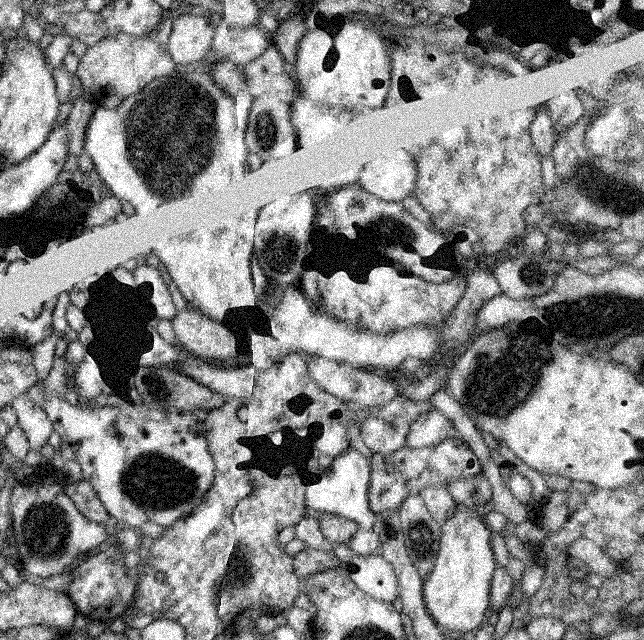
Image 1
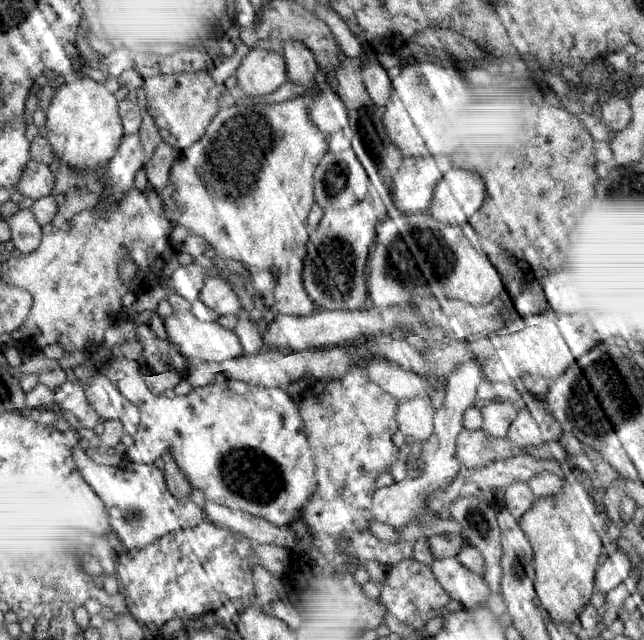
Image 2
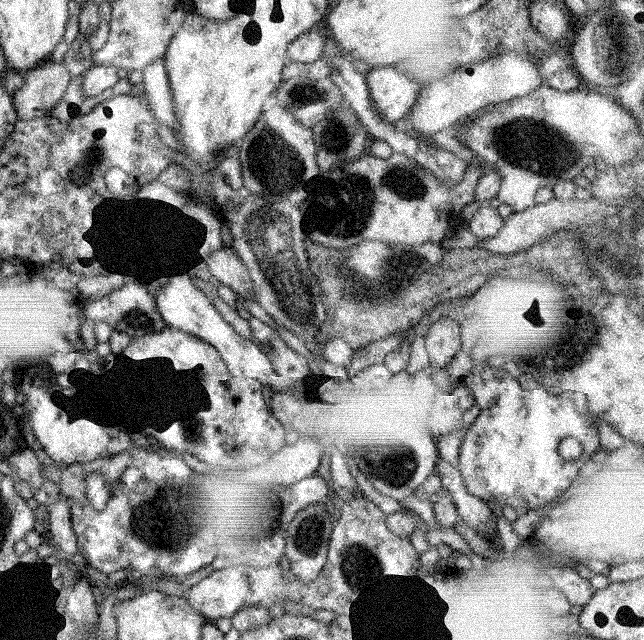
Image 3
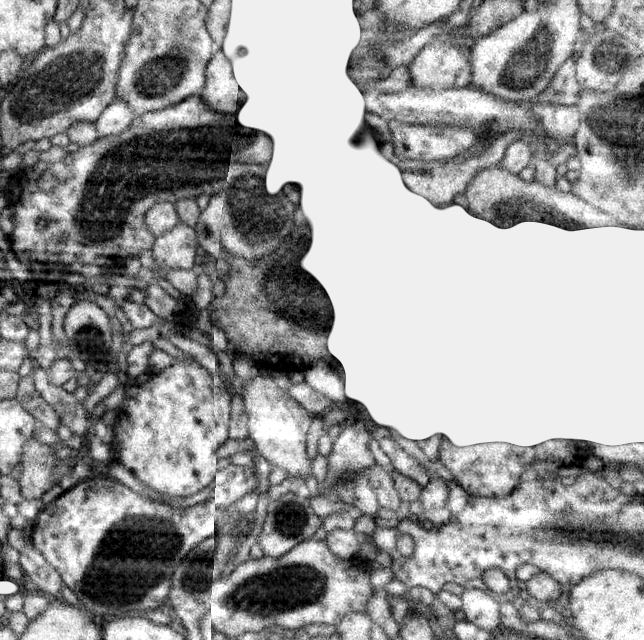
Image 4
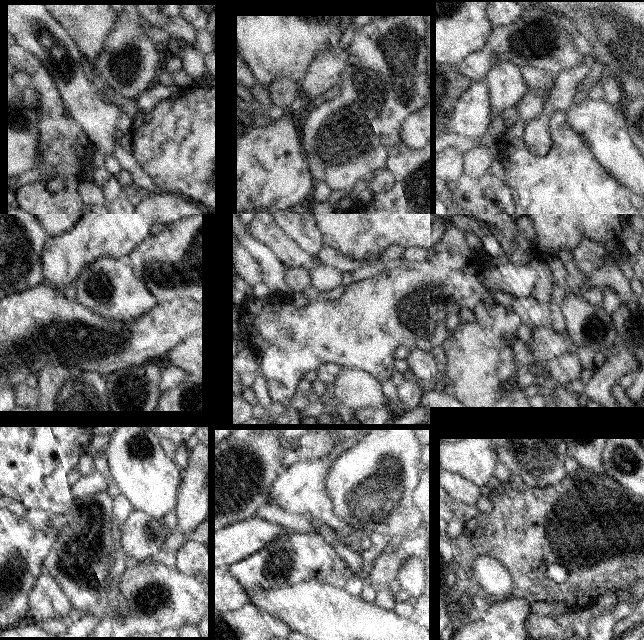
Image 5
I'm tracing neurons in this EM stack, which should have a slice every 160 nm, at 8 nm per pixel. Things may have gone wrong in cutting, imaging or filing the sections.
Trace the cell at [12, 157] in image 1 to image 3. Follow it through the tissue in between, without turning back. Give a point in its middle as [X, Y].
[30, 11]

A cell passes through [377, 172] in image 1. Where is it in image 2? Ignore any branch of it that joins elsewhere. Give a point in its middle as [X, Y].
[459, 195]

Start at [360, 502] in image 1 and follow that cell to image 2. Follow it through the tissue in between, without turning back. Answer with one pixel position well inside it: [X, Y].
[400, 505]

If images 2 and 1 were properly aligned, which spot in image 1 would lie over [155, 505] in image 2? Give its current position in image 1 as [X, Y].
[66, 511]

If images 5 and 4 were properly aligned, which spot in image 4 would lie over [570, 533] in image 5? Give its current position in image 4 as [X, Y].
[282, 289]

